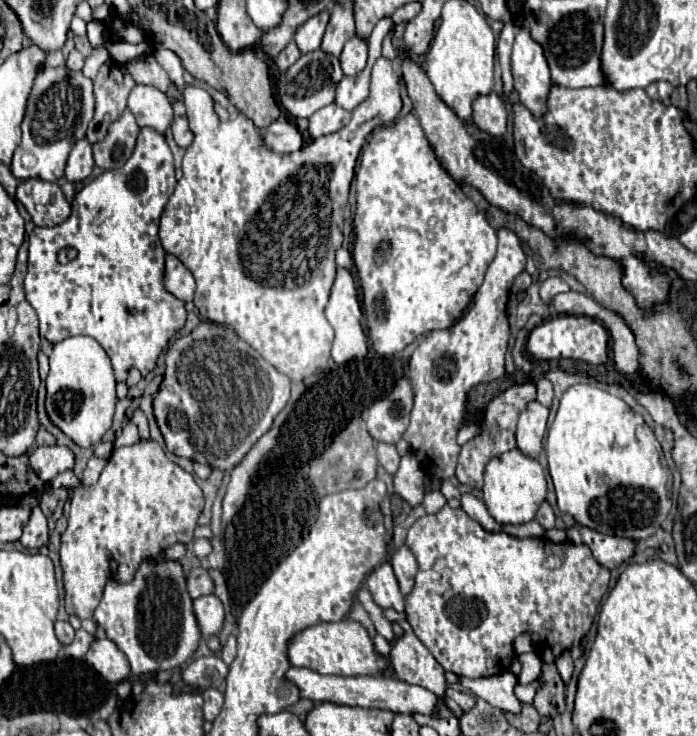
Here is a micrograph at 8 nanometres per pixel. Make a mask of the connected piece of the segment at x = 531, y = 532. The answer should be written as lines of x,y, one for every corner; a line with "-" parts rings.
533,520
529,524
521,524
521,526
503,526
503,532
507,532
509,536
517,536
517,538
543,538
545,530

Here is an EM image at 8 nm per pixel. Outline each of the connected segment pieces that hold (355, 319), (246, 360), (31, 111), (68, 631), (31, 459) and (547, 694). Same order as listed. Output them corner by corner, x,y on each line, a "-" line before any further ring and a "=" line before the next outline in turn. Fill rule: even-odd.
337,268
337,278
335,284
331,288
331,296
329,296
329,304
325,308
325,316
329,320
329,324
335,330
335,342
331,348
331,358
337,366
349,362
349,360
359,360
365,358
369,352
367,346
367,334
363,328
363,312
361,312
361,304
359,304
359,294
357,294
357,286
353,276
345,270
345,268
=
201,322
189,336
179,338
165,356
165,378
159,386
159,392
153,400
155,418
159,430
165,438
167,450
175,456
189,458
193,462
209,464
211,468
231,470
247,450
271,428
275,416
283,410
289,400
289,378
269,366
245,340
237,334
233,336
231,328
=
43,66
31,88
31,96
27,100
25,118
21,124
23,140
15,150
11,170
19,180
41,178
49,182
57,182
65,172
65,162
71,152
71,142
85,138
87,124
93,118
95,96
93,96
93,80
83,76
83,72
73,72
67,66
49,68
-
33,154
33,164
25,164
25,156
=
55,622
55,632
57,632
57,638
59,638
61,644
71,644
73,642
75,630
69,622
=
35,446
27,452
27,464
43,482
49,482
57,474
71,470
75,458
65,446
=
543,662
543,670
537,680
541,682
541,686
533,700
535,710
545,718
559,716
565,710
565,684
555,668
555,662

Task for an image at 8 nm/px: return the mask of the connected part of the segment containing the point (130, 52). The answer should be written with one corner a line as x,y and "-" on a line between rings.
107,42
107,48
113,56
113,60
125,64
129,62
131,58
139,58
143,56
145,52
149,52
149,44
147,42
141,42
141,44
125,44
125,42

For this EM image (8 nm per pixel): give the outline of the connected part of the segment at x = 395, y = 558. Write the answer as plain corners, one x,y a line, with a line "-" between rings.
407,544
399,546
393,556
391,556
391,566
395,570
395,576
399,580
399,588
403,594
409,594
413,590
413,580
415,580
415,574
419,570
417,566
417,560
413,556
413,552
407,548

